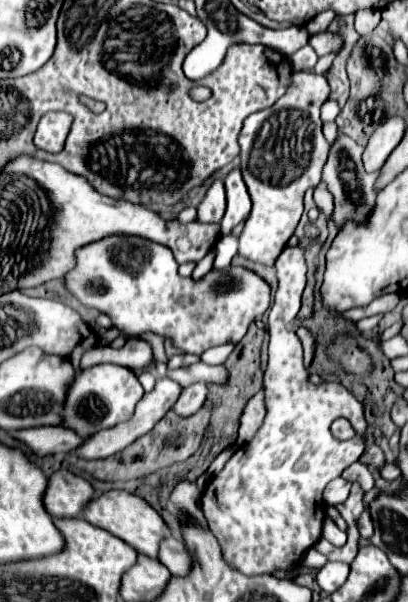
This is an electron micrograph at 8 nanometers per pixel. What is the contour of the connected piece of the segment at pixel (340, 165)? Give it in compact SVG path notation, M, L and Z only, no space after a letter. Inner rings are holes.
M341 136L335 140L335 144L331 146L329 152L329 160L323 168L323 184L327 184L329 192L335 198L335 210L333 210L333 220L337 224L337 228L341 230L349 220L363 224L367 222L367 218L371 216L373 208L375 208L375 200L377 200L377 180L379 180L379 170L373 174L367 174L363 168L363 160L361 160L361 148L357 142L349 140L347 136Z

